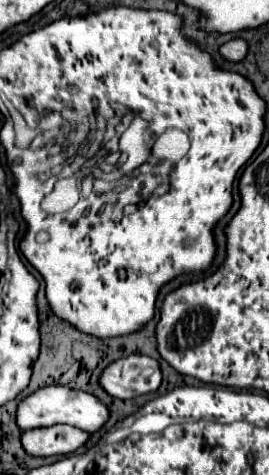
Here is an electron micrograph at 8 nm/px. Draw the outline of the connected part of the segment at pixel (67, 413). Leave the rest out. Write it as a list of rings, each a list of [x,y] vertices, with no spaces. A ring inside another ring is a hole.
[[[66,385],[42,387],[42,389],[34,391],[32,395],[28,395],[26,399],[22,399],[16,409],[16,425],[20,427],[20,431],[30,431],[30,429],[38,429],[38,427],[64,423],[64,425],[72,425],[76,429],[82,429],[86,433],[94,433],[106,421],[108,421],[108,409],[100,399],[96,399],[90,393],[70,389]]]

